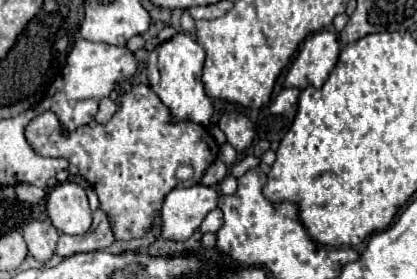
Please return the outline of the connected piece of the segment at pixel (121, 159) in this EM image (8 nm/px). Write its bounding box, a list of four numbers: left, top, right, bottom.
[26,84,220,240]

